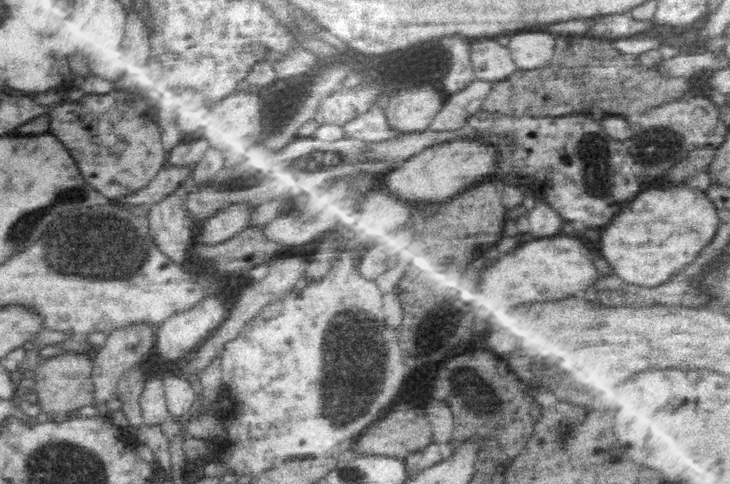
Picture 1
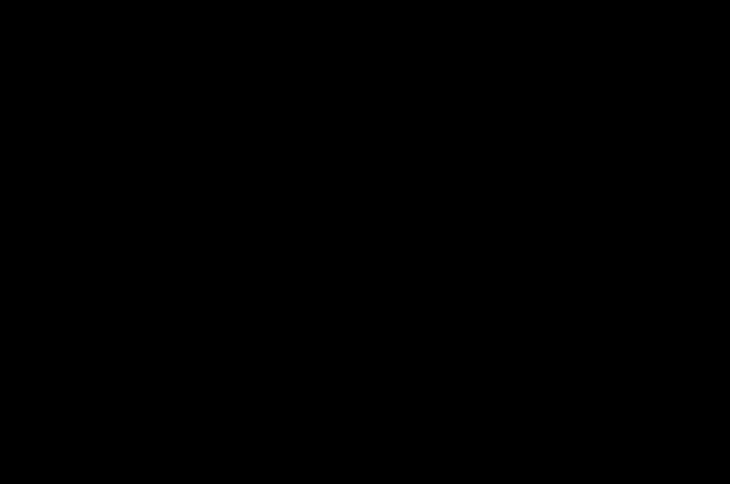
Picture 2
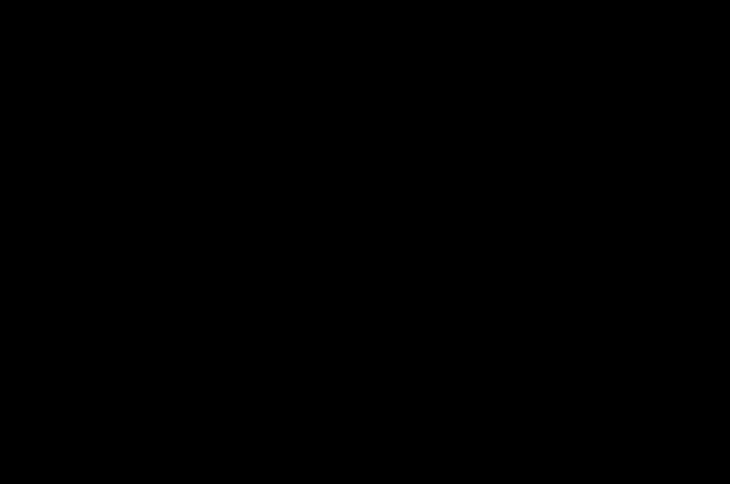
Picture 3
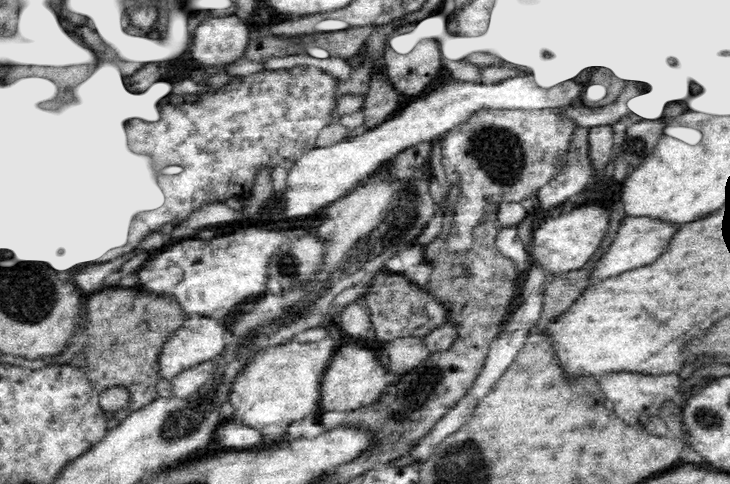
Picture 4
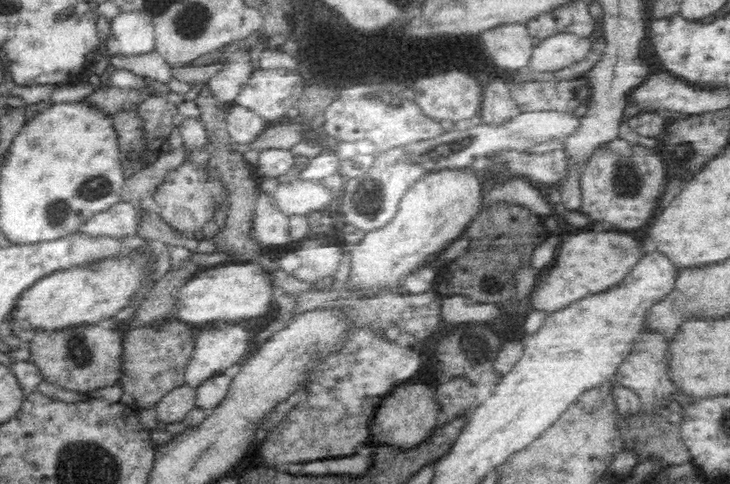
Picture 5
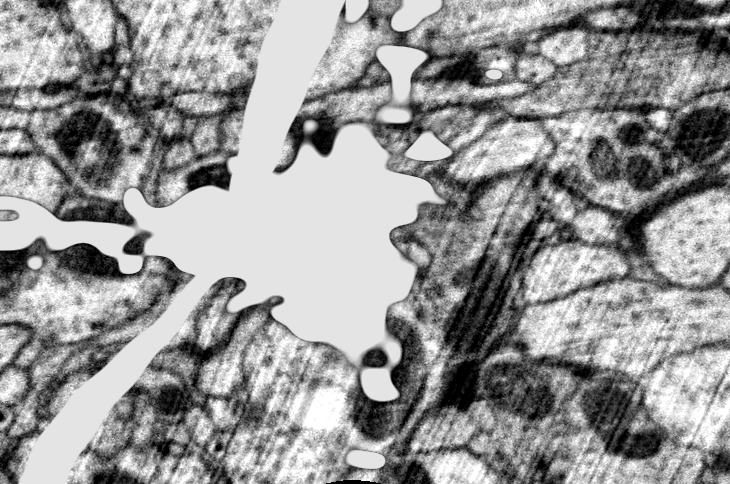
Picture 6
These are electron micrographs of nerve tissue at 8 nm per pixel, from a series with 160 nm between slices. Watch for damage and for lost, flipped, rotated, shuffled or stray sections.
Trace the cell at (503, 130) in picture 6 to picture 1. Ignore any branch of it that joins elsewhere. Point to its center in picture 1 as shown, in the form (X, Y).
(439, 173)

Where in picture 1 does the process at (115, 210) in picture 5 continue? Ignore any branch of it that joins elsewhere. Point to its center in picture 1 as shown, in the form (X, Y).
(171, 177)

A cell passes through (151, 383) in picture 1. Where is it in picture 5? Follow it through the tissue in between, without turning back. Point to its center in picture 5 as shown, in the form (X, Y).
(172, 409)

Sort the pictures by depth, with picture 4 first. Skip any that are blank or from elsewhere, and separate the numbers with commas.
4, 5, 1, 6

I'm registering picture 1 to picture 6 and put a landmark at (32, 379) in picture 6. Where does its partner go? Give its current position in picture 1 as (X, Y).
(22, 372)

